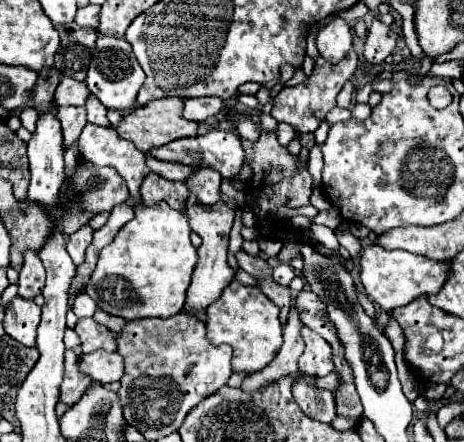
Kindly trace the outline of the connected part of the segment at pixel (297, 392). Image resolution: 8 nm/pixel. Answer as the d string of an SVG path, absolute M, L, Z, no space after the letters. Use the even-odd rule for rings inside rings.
M299 372L291 386L293 398L299 404L299 408L303 410L303 414L307 414L313 420L331 424L337 416L333 392L313 388L313 380L315 380L315 376L307 376L305 372Z

